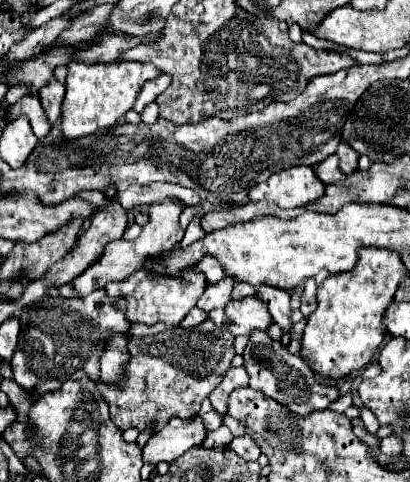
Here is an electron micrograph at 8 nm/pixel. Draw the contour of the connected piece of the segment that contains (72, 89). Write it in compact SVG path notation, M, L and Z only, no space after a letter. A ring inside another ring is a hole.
M113 61L95 65L69 63L67 67L69 73L65 81L65 99L61 105L61 135L65 139L87 137L113 127L133 107L137 93L143 89L143 83L159 75L155 67L133 61Z

